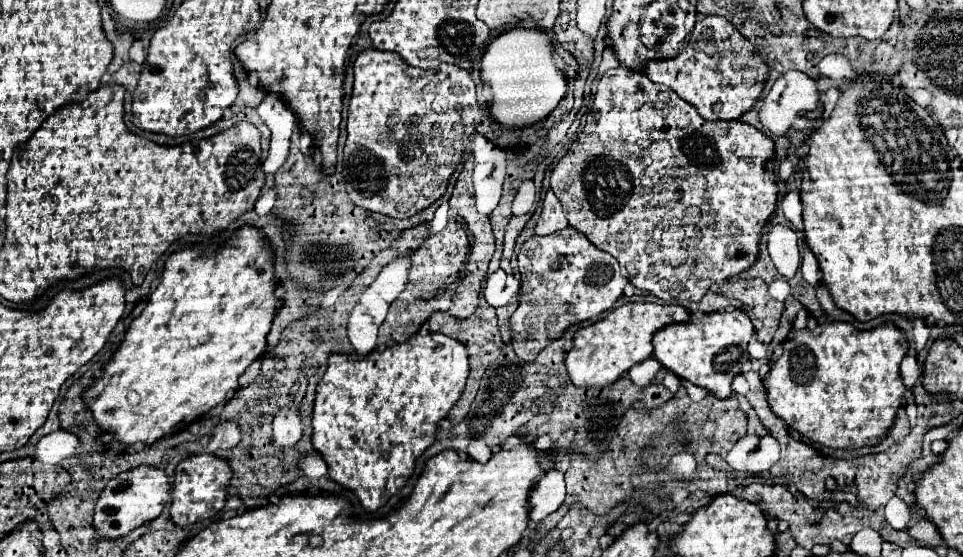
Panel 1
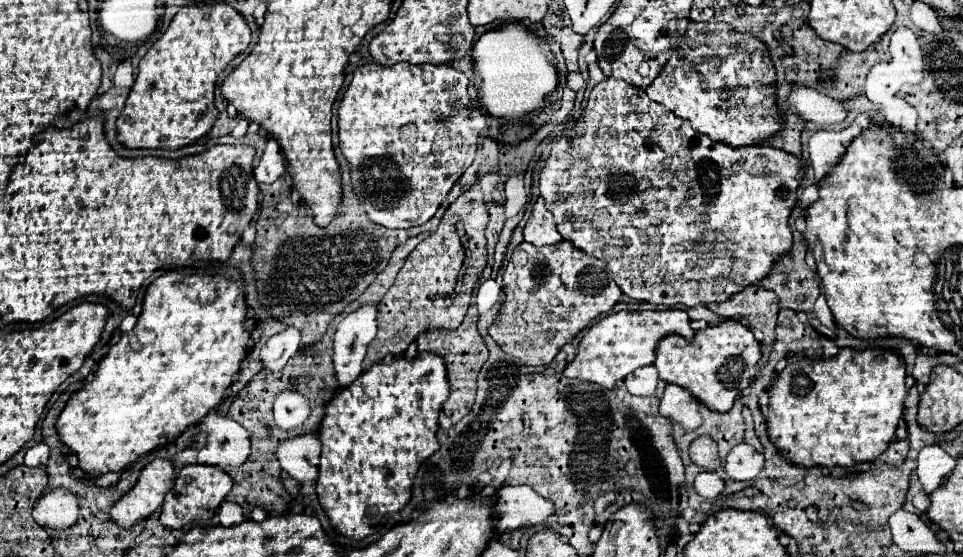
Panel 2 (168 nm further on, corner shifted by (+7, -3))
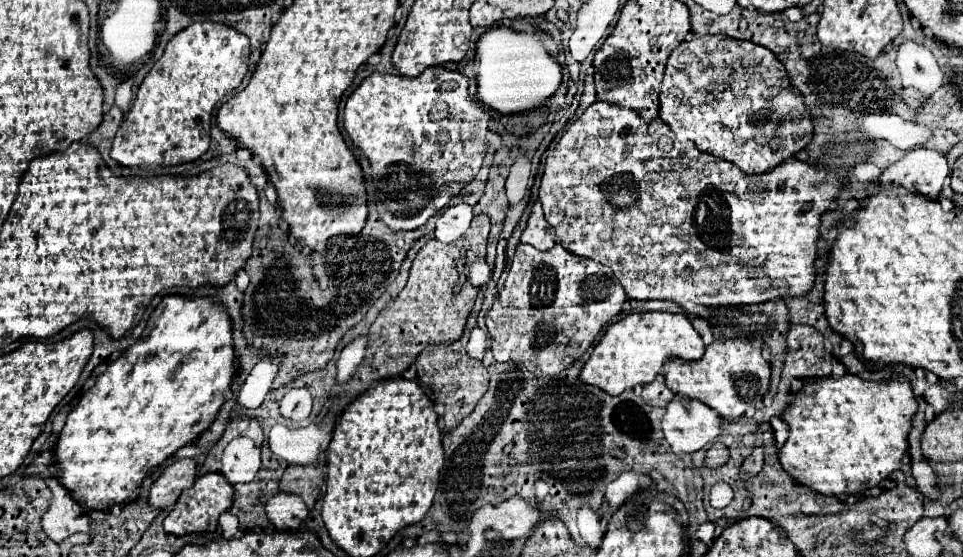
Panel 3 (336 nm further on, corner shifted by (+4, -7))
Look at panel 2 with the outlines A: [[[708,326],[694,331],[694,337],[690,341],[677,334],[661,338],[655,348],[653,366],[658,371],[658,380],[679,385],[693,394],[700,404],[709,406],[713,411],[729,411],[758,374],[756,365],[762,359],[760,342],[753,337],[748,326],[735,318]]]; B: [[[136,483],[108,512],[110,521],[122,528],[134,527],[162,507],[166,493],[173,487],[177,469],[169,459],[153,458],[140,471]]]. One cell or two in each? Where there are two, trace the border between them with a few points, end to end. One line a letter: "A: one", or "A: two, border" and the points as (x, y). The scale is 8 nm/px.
A: one
B: one

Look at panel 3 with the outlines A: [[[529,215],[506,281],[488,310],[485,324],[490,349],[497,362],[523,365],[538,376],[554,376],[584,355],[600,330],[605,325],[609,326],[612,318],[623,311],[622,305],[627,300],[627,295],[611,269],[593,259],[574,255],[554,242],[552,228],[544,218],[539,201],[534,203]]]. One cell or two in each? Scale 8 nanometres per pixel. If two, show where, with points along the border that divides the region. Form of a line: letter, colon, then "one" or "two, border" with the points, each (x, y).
A: two, border (520, 242), (531, 244), (540, 250), (545, 250), (557, 244)

